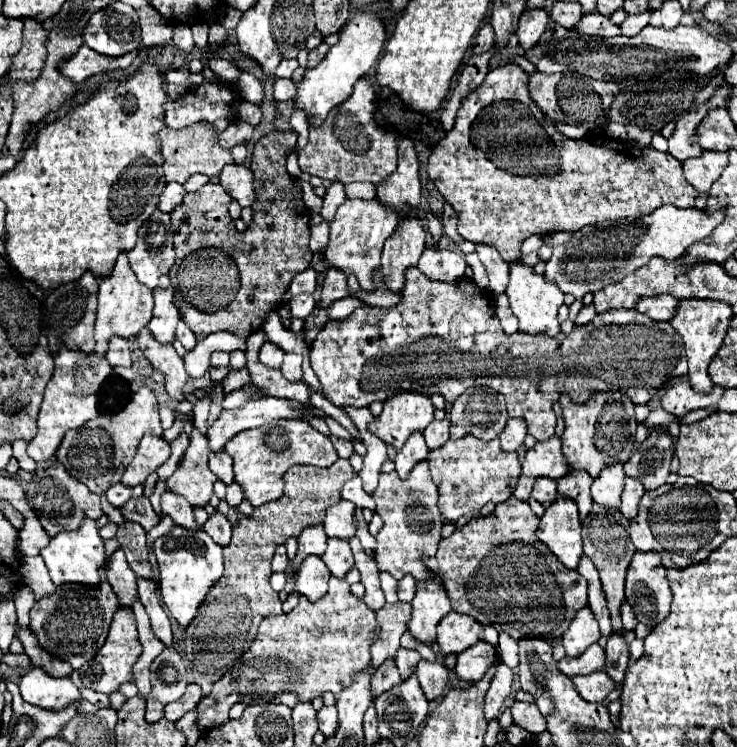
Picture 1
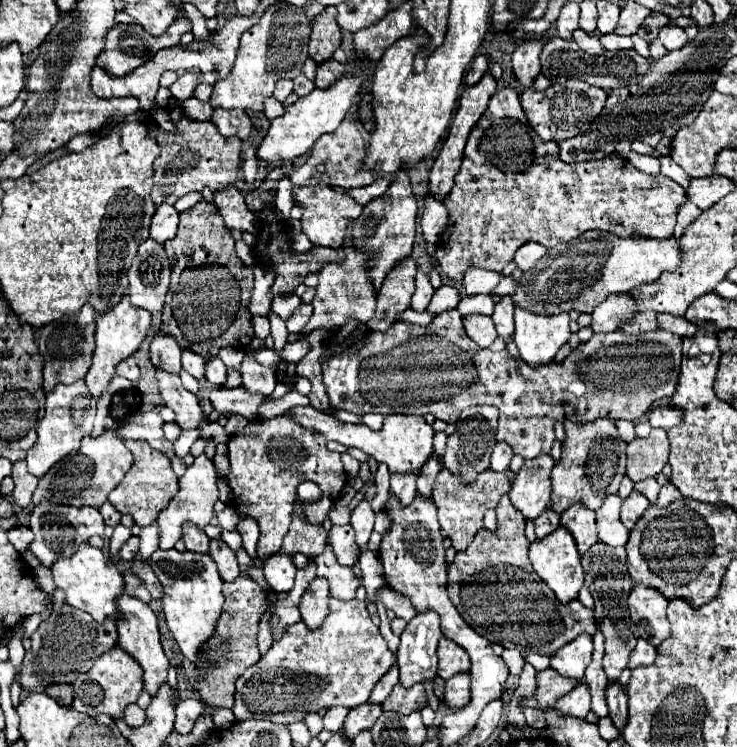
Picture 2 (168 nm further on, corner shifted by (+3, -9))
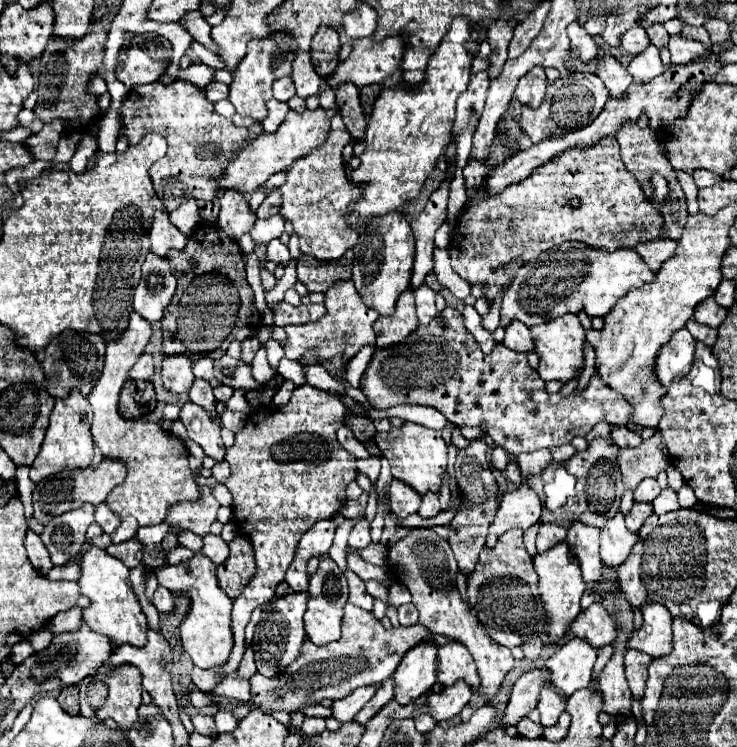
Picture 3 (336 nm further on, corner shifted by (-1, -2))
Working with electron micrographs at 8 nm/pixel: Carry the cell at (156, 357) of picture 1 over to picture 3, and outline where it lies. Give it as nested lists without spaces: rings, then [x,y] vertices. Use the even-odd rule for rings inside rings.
[[[188,402],[182,406],[180,418],[188,430],[190,440],[194,440],[206,452],[206,456],[214,458],[216,462],[224,462],[226,452],[220,438],[220,426],[210,420],[210,414],[200,406]]]

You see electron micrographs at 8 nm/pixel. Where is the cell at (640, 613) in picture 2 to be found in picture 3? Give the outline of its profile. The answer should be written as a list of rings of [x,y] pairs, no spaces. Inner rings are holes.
[[[646,604],[642,608],[644,622],[636,634],[628,636],[628,648],[646,652],[652,658],[672,652],[672,616],[662,604]]]

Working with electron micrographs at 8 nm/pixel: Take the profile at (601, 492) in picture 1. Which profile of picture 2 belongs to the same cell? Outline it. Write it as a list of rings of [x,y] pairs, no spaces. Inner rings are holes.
[[[608,495],[602,507],[596,511],[596,525],[598,525],[598,539],[612,547],[626,545],[628,529],[620,521],[620,503],[618,495]]]

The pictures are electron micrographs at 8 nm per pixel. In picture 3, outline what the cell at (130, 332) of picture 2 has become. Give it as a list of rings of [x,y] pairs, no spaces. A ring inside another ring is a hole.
[[[136,312],[130,316],[128,328],[120,340],[106,344],[106,364],[96,382],[94,390],[88,396],[88,402],[94,410],[92,420],[92,440],[98,444],[104,458],[116,458],[126,464],[126,480],[116,486],[106,504],[120,518],[134,516],[140,526],[154,526],[166,520],[168,508],[176,506],[184,500],[200,500],[200,488],[194,482],[194,476],[188,468],[188,450],[180,438],[164,432],[158,424],[146,426],[140,420],[126,420],[118,414],[118,396],[128,380],[130,368],[136,364],[140,354],[150,340],[150,322],[138,316]]]

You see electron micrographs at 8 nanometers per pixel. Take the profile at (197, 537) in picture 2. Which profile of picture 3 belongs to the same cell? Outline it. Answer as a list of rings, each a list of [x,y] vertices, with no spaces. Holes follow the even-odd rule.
[[[206,534],[202,540],[204,540],[204,550],[202,550],[204,556],[208,556],[216,566],[224,564],[224,560],[228,558],[228,544],[214,534]]]

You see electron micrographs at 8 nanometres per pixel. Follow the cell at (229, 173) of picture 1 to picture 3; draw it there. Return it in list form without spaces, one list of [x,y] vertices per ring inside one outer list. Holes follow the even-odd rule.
[[[224,192],[220,202],[222,202],[222,208],[220,208],[220,216],[218,216],[218,226],[232,240],[238,240],[242,234],[246,234],[254,228],[256,216],[252,214],[244,194]]]

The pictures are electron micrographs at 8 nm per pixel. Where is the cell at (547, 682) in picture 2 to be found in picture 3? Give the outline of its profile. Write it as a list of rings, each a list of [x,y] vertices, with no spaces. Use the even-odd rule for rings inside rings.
[[[532,670],[532,672],[526,672],[524,676],[520,676],[512,688],[512,694],[510,694],[510,700],[508,700],[500,726],[502,728],[514,726],[516,722],[520,722],[520,718],[524,718],[530,710],[534,710],[538,704],[540,690],[544,686],[550,686],[546,670],[544,672]]]

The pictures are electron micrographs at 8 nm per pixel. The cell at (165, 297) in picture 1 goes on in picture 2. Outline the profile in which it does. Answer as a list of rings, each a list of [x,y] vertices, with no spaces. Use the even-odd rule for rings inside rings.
[[[162,329],[154,335],[150,343],[150,361],[152,365],[170,371],[170,373],[180,373],[180,345],[174,341],[172,335],[164,333]]]

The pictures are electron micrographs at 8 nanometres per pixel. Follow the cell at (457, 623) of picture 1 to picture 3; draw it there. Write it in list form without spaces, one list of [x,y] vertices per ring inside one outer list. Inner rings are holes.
[[[450,642],[440,646],[436,676],[442,686],[452,686],[458,680],[470,684],[472,690],[478,690],[480,676],[476,672],[476,664],[468,652],[468,648],[460,642]]]

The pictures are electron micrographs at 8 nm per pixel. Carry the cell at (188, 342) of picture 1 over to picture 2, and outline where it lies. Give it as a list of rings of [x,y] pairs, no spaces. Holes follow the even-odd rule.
[[[182,349],[182,367],[198,381],[204,377],[204,359],[190,349]]]

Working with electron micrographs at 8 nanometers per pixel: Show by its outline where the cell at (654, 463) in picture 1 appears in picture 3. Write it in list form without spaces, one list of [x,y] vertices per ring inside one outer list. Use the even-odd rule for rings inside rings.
[[[646,478],[646,480],[642,480],[640,482],[640,486],[636,488],[636,492],[634,492],[634,500],[636,502],[648,502],[648,504],[652,504],[652,500],[660,494],[660,486],[658,486],[658,482],[654,480],[654,478]]]

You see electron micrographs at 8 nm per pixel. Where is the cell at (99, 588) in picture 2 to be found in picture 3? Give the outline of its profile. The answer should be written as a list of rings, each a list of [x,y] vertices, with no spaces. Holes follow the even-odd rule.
[[[90,548],[82,558],[82,576],[78,580],[84,596],[90,598],[90,606],[84,608],[84,622],[92,632],[104,634],[112,640],[112,648],[122,644],[144,646],[148,642],[148,624],[146,614],[132,590],[130,570],[118,560],[106,554],[106,550]]]

